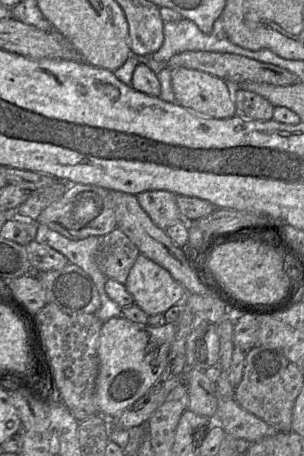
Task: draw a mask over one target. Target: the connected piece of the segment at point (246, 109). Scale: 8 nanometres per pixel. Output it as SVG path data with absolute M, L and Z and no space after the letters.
M233 87L235 115L245 120L268 121L273 117L274 106L262 96Z

